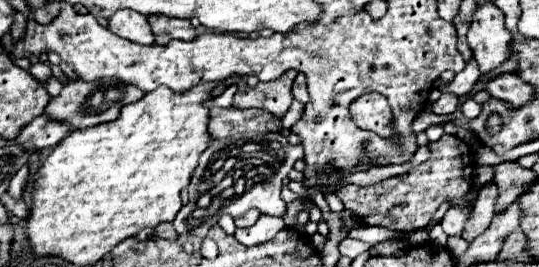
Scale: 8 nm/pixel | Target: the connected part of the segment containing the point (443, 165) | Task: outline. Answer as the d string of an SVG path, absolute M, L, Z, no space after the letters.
M442 135L442 139L430 143L428 147L430 159L412 171L370 187L348 185L336 191L336 195L342 199L344 207L352 211L364 225L378 225L396 231L416 231L426 227L442 203L454 197L464 197L472 189L474 177L472 149L470 145L458 141L458 137Z

